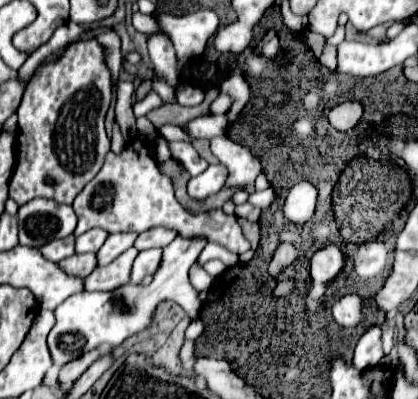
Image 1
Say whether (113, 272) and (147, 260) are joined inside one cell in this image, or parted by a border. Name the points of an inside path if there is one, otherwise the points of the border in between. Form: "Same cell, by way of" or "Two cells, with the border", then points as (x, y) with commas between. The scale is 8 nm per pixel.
Two cells, with the border (130, 282), (131, 268), (134, 259), (138, 256), (139, 252)

